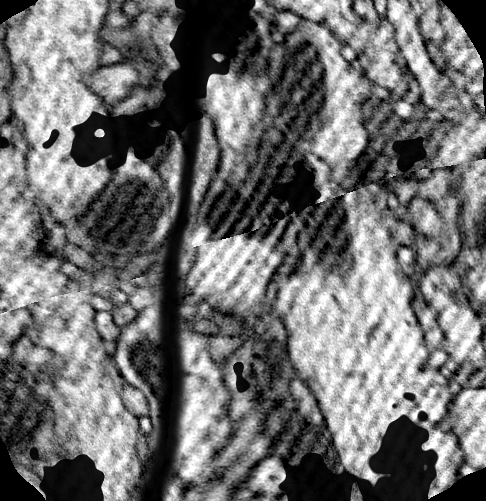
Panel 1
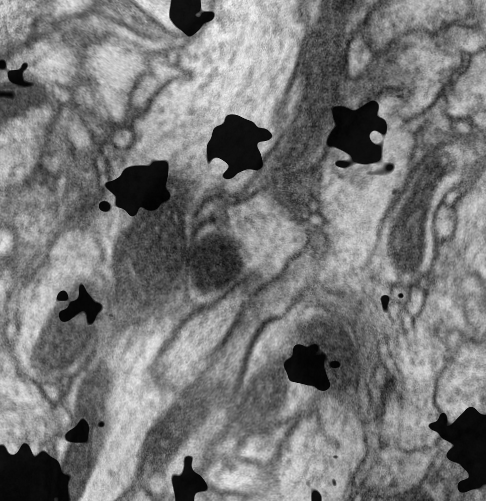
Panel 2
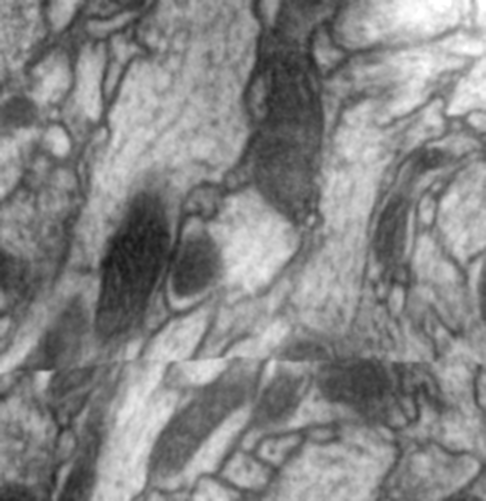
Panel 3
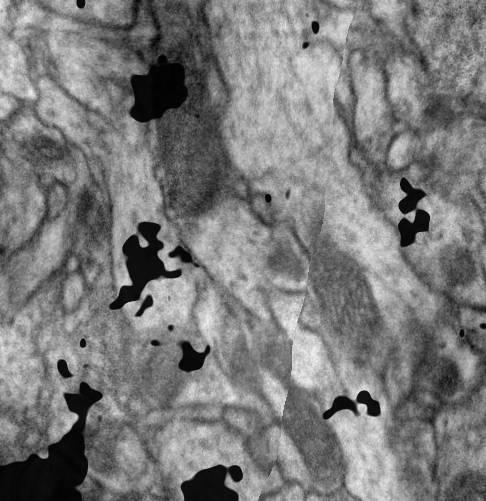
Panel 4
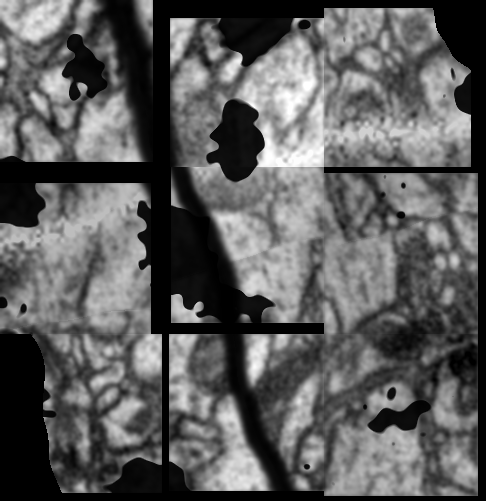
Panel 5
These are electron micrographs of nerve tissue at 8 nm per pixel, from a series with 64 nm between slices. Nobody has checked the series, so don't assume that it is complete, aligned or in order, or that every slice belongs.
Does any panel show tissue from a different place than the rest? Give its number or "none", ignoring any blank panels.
none

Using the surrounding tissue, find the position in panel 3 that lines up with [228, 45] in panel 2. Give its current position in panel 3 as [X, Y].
[182, 22]

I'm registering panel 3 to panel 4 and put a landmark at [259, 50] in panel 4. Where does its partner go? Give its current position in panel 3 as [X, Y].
[204, 66]

